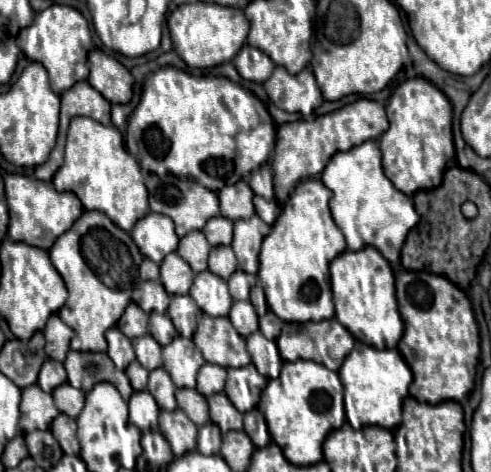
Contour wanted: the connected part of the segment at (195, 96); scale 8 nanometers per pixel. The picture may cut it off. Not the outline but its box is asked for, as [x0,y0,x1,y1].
[125,66,275,192]

